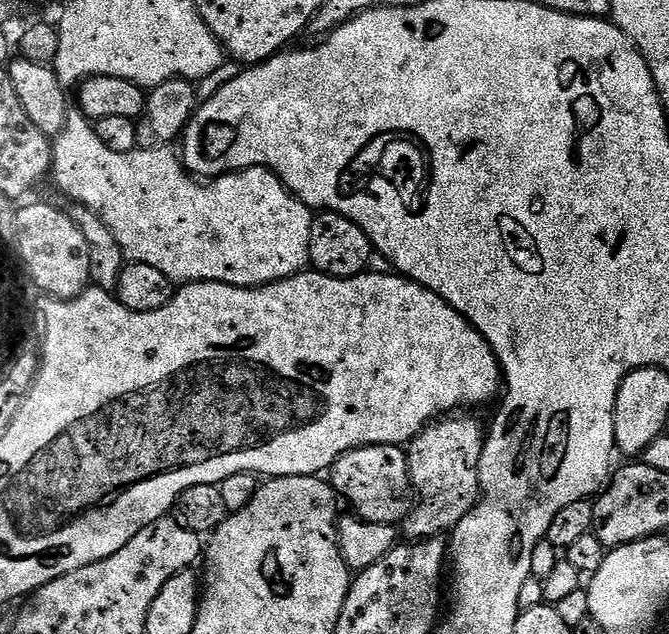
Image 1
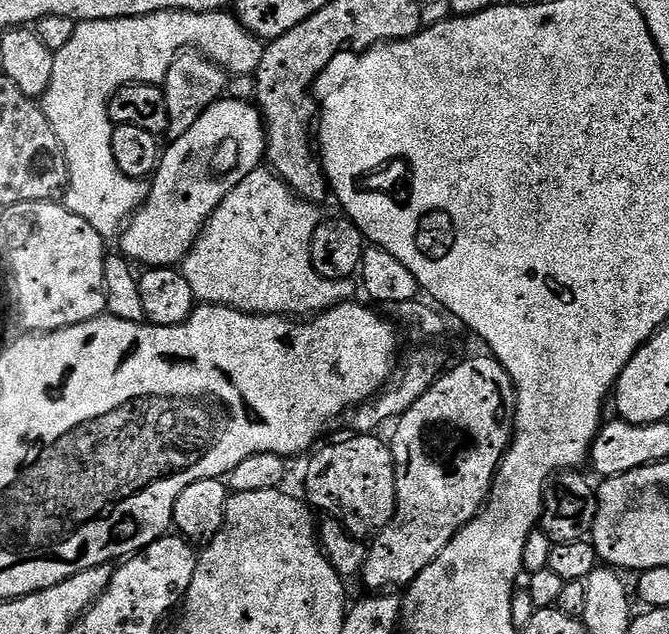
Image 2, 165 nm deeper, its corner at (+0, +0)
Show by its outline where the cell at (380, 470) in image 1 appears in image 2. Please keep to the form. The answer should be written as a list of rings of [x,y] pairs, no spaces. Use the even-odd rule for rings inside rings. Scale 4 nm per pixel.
[[[352,434],[349,440],[340,440],[337,444],[328,444],[312,461],[308,464],[308,469],[304,472],[304,492],[307,503],[313,509],[321,508],[325,512],[325,517],[331,518],[335,523],[344,525],[353,536],[357,538],[367,537],[367,532],[371,534],[379,533],[392,520],[392,515],[396,509],[396,463],[394,462],[394,454],[392,453],[389,441],[387,439],[379,440],[376,434]]]

